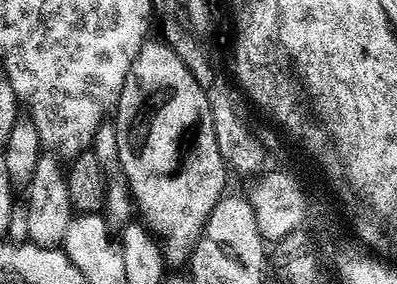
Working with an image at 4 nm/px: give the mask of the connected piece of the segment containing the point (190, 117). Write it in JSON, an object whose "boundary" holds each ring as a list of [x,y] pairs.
{"boundary":[[[162,40],[143,42],[116,107],[118,159],[126,173],[137,217],[142,217],[141,225],[154,235],[167,267],[185,267],[189,263],[190,253],[205,228],[212,208],[224,197],[225,190],[222,189],[226,186],[228,167],[225,160],[218,162],[220,150],[214,150],[217,140],[216,132],[210,134],[213,116],[212,112],[206,114],[209,105],[208,90],[197,82],[171,46]]]}

